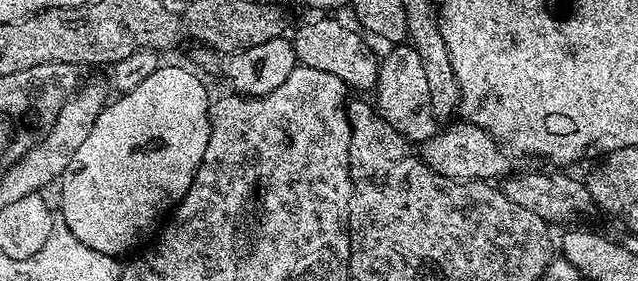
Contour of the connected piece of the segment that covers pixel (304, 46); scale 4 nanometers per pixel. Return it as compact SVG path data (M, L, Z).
M319 16L316 22L305 23L296 32L295 38L290 39L291 47L295 50L296 63L329 72L342 79L352 91L374 91L375 82L379 78L380 59L377 54L375 58L374 52L363 43L364 35L358 29L350 30L345 23L327 17L331 16Z

